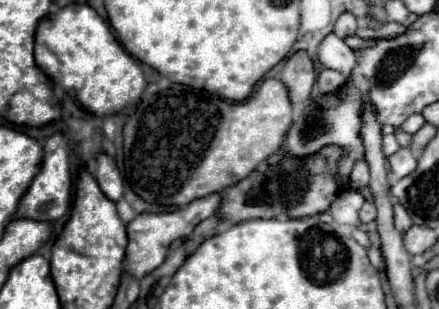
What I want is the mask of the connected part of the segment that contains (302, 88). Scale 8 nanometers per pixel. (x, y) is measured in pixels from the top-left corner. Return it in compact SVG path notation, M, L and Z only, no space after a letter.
M305 50L295 52L283 66L281 80L289 88L289 98L293 104L299 104L309 98L315 84L315 68Z

